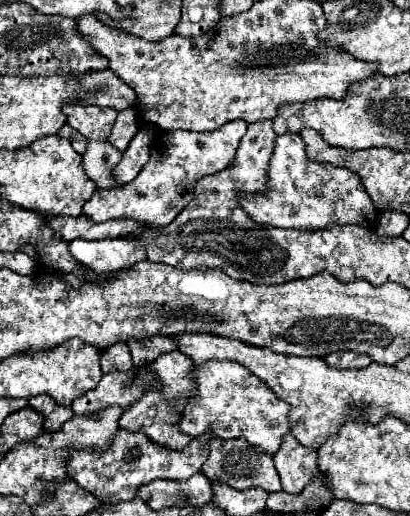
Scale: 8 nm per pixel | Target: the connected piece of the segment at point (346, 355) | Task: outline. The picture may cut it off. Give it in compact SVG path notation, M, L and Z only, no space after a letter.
M333 352L323 356L327 366L333 368L365 368L371 364L371 358L365 354L355 354L355 352Z

